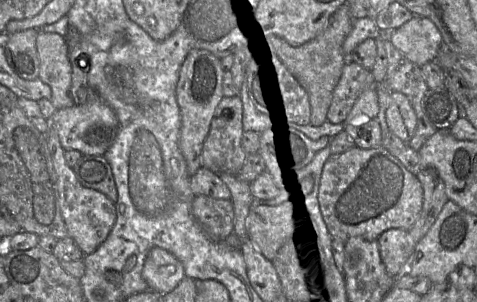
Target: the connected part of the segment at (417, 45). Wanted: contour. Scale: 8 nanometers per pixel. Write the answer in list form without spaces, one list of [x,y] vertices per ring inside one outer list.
[[[414,16],[390,31],[388,39],[408,60],[419,66],[434,61],[442,45],[442,36],[436,25],[421,16]]]

